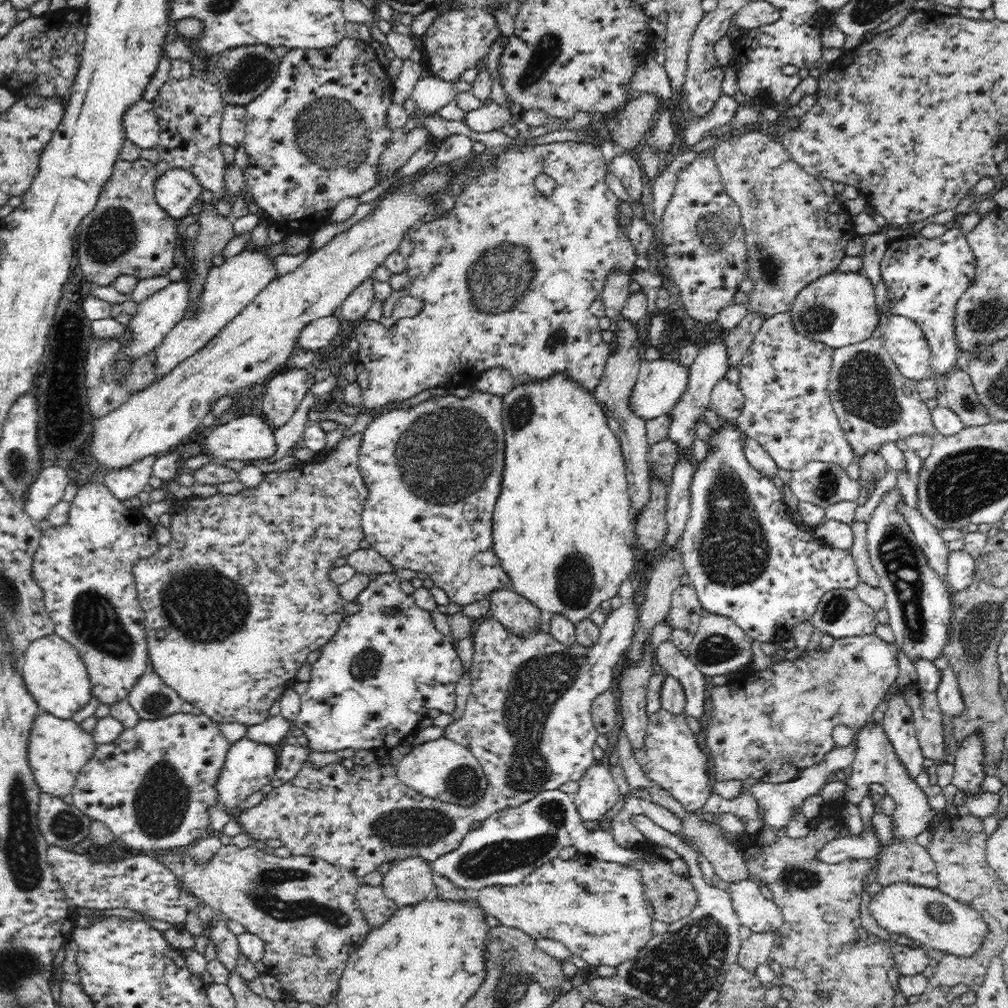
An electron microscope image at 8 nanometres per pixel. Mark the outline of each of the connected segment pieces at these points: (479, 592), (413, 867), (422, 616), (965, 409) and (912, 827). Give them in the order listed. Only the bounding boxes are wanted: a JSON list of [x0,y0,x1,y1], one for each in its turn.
[[358,390,513,606],[381,857,433,906],[292,573,463,752],[938,365,992,427],[844,724,948,843]]

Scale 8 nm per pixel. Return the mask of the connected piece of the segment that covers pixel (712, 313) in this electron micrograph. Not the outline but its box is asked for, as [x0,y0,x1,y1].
[659,151,748,323]

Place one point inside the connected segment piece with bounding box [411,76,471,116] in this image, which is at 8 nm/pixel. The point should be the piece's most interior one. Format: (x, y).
(430, 94)

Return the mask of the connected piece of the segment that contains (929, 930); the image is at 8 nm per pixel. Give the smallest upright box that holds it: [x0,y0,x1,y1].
[867,882,988,956]

